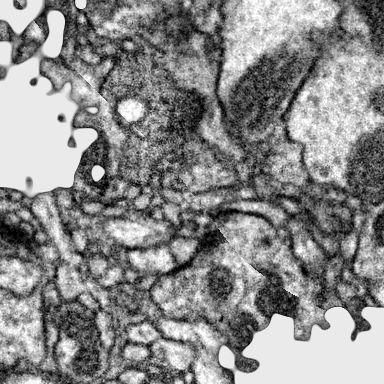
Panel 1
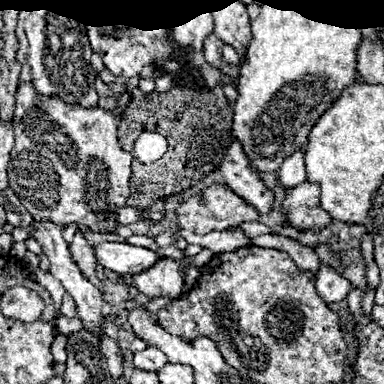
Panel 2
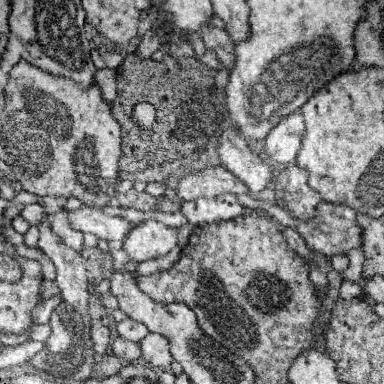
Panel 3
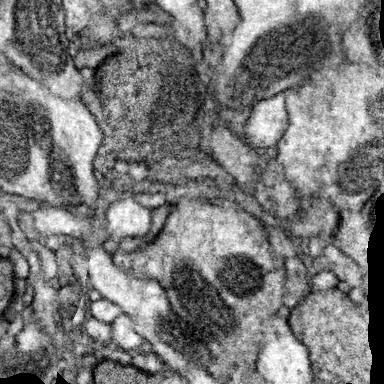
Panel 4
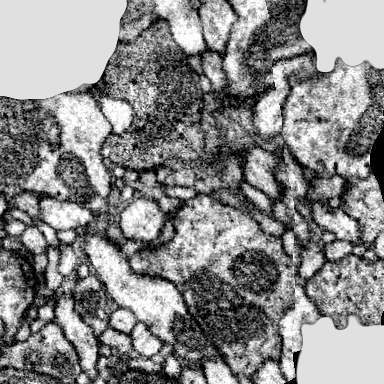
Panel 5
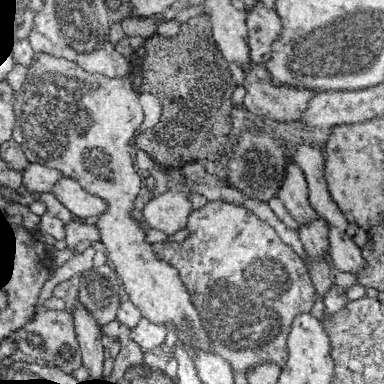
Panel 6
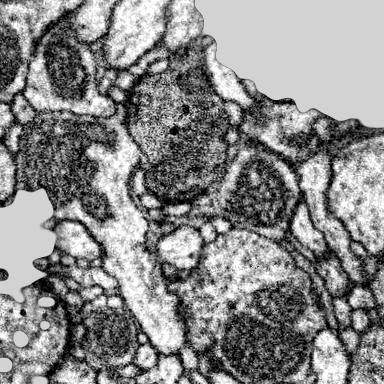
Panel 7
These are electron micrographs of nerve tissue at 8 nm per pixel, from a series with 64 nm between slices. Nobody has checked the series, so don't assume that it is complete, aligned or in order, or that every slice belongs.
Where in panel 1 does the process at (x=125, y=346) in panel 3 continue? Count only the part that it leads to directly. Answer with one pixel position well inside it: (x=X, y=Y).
(x=135, y=354)

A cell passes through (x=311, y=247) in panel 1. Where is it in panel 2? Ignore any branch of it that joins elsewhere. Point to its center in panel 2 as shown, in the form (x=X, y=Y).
(x=333, y=289)

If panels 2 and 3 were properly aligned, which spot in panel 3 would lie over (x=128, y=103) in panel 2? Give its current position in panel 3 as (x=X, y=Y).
(x=120, y=71)

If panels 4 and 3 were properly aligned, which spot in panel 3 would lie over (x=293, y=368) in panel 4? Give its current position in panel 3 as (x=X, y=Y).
(x=320, y=382)

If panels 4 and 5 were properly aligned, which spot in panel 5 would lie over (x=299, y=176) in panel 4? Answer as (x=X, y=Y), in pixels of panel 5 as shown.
(x=304, y=145)

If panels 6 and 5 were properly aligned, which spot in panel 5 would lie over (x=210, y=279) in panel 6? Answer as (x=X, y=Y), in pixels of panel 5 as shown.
(x=195, y=279)

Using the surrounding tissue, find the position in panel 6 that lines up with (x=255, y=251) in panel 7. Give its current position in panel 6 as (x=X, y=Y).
(x=244, y=224)

